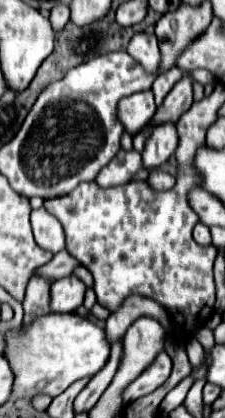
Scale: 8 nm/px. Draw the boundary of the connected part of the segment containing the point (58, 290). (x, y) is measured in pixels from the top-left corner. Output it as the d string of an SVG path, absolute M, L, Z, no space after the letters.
M77 276L55 280L51 286L51 310L53 312L75 312L85 298L87 286Z

